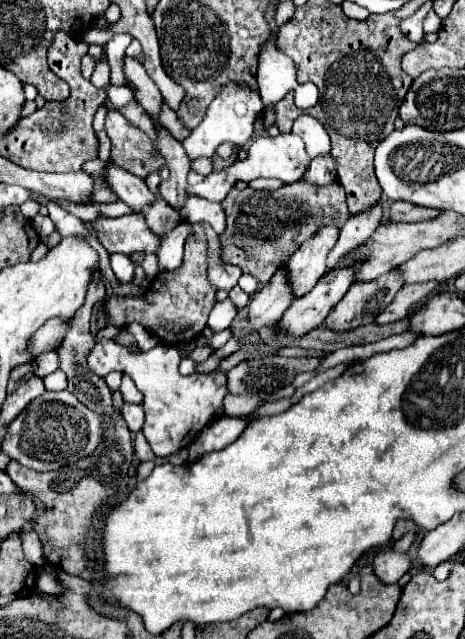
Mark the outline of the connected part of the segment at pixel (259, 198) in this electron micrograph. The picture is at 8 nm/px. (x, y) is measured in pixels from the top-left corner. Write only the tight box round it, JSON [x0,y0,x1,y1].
[219,182,349,284]

